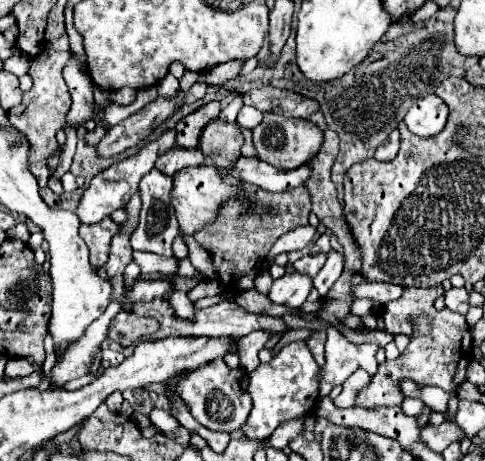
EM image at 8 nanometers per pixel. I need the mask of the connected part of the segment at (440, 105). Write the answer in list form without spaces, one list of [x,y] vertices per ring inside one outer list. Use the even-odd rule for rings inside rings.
[[[430,94],[422,100],[416,100],[410,106],[404,122],[412,134],[430,138],[444,128],[446,118],[448,118],[448,106],[442,102],[442,98],[438,98],[436,94]]]

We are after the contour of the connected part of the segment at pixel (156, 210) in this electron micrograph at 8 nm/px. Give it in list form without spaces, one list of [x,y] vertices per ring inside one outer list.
[[[156,168],[140,180],[142,212],[140,212],[138,228],[132,234],[132,248],[134,250],[152,252],[152,254],[158,254],[158,256],[164,256],[164,258],[172,256],[172,242],[178,236],[178,222],[176,222],[176,216],[174,216],[174,208],[170,204],[170,188],[172,188],[170,176],[164,176]]]

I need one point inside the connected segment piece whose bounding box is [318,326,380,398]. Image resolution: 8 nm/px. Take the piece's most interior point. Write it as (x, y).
(343, 357)

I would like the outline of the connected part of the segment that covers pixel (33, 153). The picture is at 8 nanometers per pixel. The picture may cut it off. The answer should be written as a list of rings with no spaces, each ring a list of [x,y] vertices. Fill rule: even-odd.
[[[44,50],[40,56],[32,60],[32,66],[28,70],[30,78],[34,80],[32,90],[24,92],[24,102],[8,112],[8,120],[18,128],[24,130],[30,142],[29,169],[38,180],[38,186],[46,186],[48,182],[48,156],[58,148],[56,132],[64,126],[66,112],[70,110],[70,92],[62,78],[62,68],[70,60],[70,52],[56,52],[56,50]]]

